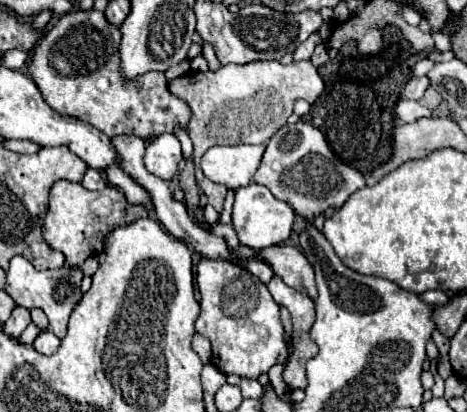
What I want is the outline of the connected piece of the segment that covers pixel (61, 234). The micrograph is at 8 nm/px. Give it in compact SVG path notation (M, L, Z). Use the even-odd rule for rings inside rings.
M61 179L51 187L51 193L49 193L49 211L43 221L43 237L53 249L57 249L65 255L65 261L71 267L81 267L87 257L101 253L101 249L105 245L105 237L109 237L109 233L113 229L131 225L133 221L137 221L141 217L147 217L145 207L129 205L125 195L115 187L105 187L103 191L89 191L81 183ZM103 197L109 197L111 203L103 205ZM95 203L101 207L99 211L93 209L93 207L97 207Z

